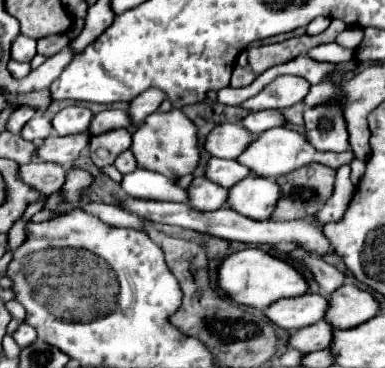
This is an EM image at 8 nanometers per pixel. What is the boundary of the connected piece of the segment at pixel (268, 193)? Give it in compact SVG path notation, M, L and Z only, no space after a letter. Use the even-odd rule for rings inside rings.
M247 176L235 188L231 188L229 208L253 220L269 220L275 212L275 204L281 198L281 186L273 178Z

